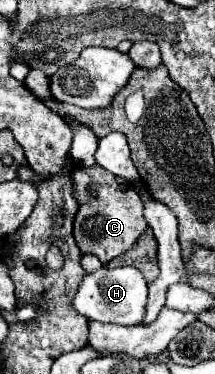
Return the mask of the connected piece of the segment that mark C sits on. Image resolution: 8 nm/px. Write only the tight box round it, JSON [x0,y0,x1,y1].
[74,165,146,265]

